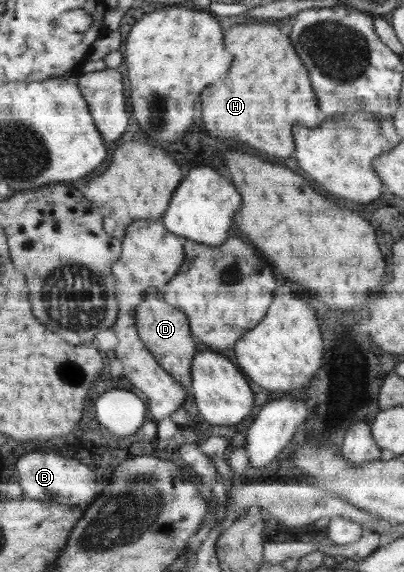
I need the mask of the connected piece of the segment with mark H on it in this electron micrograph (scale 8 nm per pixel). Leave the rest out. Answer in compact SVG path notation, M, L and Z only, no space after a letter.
M240 24L226 34L226 50L234 54L228 74L202 92L202 120L210 138L246 142L274 158L288 158L294 152L292 128L296 124L316 128L325 122L318 110L308 70L288 40L270 24Z

